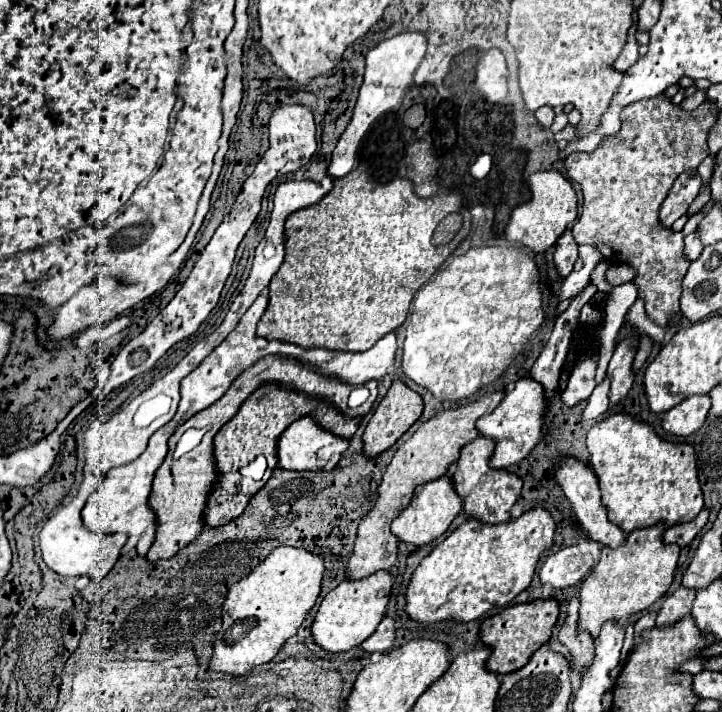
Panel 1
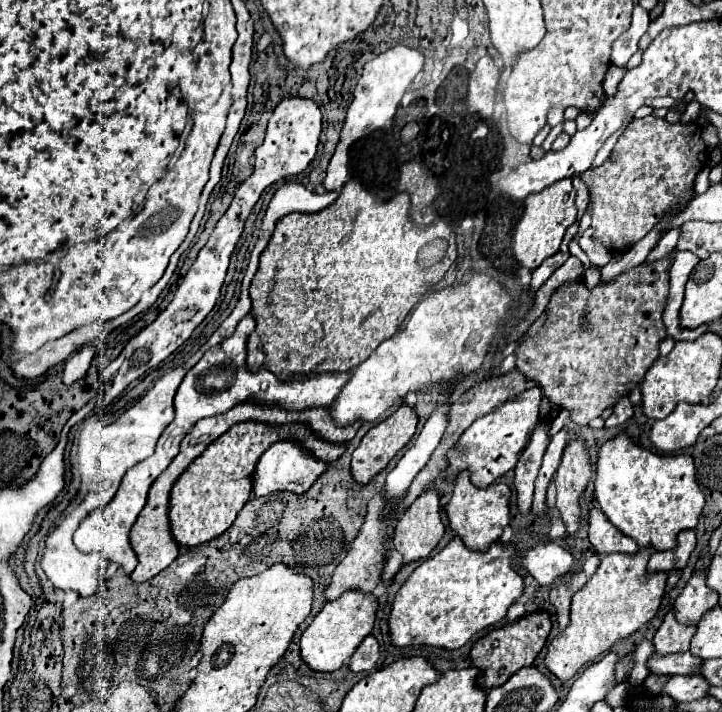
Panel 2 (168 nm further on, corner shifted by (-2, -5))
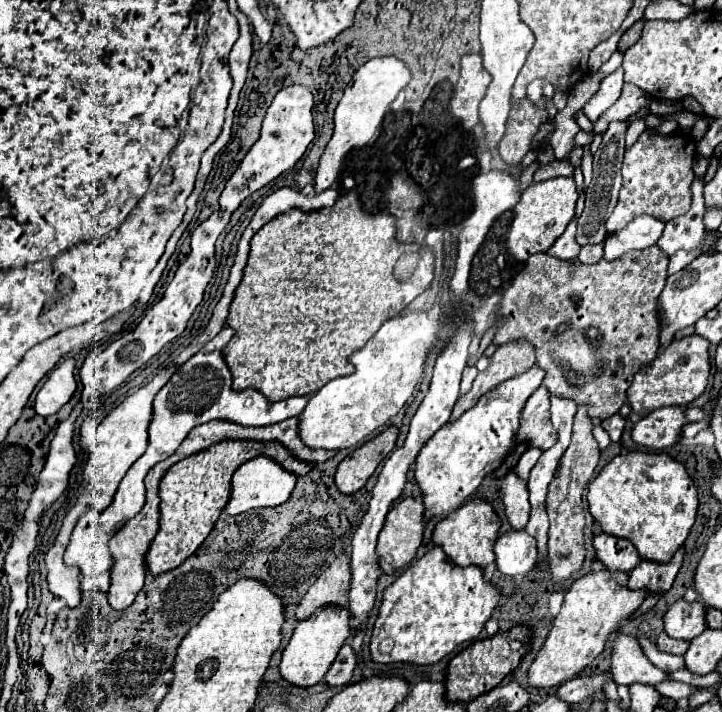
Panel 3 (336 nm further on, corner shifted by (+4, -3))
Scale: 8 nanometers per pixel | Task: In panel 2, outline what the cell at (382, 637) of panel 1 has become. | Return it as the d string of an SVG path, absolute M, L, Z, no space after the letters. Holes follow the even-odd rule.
M373 635L365 637L363 643L359 645L359 649L351 655L347 667L353 671L353 673L361 673L361 671L371 671L375 667L379 659L379 645L377 645L377 639Z

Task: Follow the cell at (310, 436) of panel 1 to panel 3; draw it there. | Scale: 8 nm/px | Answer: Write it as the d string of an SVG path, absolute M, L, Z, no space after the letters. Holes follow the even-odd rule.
M257 455L255 459L249 459L235 471L233 481L231 481L231 499L225 507L225 511L229 515L239 515L239 513L245 513L245 511L257 509L257 507L281 505L289 499L295 483L297 483L297 475L283 469L275 459L271 459L267 455Z

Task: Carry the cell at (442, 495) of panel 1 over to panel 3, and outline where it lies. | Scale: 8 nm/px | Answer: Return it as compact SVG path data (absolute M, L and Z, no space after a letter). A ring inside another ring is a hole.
M403 499L389 511L385 527L381 529L377 555L383 573L395 573L413 561L423 543L425 507L419 499Z

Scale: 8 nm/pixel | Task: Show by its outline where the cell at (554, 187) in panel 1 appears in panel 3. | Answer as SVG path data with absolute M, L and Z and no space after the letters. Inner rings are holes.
M553 177L541 183L533 183L533 187L527 187L513 209L515 217L511 221L507 235L507 247L515 255L515 259L527 261L535 253L545 253L573 219L575 203L577 203L577 187L573 177Z

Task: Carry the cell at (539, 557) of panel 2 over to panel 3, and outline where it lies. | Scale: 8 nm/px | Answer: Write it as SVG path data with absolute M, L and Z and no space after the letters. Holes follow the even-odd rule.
M509 531L495 543L497 569L503 575L521 579L537 565L537 541L525 531Z

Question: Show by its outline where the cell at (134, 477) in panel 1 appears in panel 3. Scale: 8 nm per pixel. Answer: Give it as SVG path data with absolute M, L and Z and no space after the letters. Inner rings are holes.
M129 469L127 477L121 479L119 489L113 497L113 503L103 511L103 513L83 513L71 533L71 541L65 551L65 563L67 565L77 565L81 569L81 575L91 579L95 583L97 591L107 591L111 585L111 567L113 567L113 557L109 553L109 539L131 519L135 517L145 503L145 485L143 479L149 471L139 471L139 469Z

